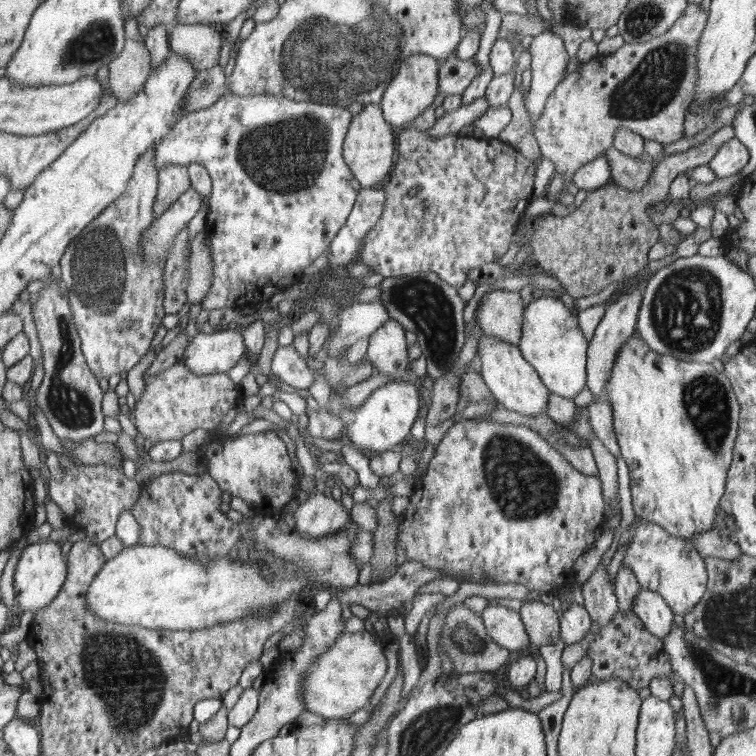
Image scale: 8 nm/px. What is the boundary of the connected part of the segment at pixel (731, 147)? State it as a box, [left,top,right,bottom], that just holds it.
[708,136,750,179]

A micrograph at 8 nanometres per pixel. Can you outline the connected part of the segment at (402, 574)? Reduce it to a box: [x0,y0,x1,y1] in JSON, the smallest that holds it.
[334,561,443,615]

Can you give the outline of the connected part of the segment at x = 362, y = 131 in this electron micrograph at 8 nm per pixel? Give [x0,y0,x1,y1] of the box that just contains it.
[344,104,396,189]

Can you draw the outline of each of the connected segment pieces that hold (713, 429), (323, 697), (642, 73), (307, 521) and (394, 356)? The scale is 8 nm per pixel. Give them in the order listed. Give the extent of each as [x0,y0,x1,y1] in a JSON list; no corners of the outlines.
[[604,336,739,541],[301,632,387,719],[532,4,709,194],[290,491,351,538],[364,318,408,376]]

